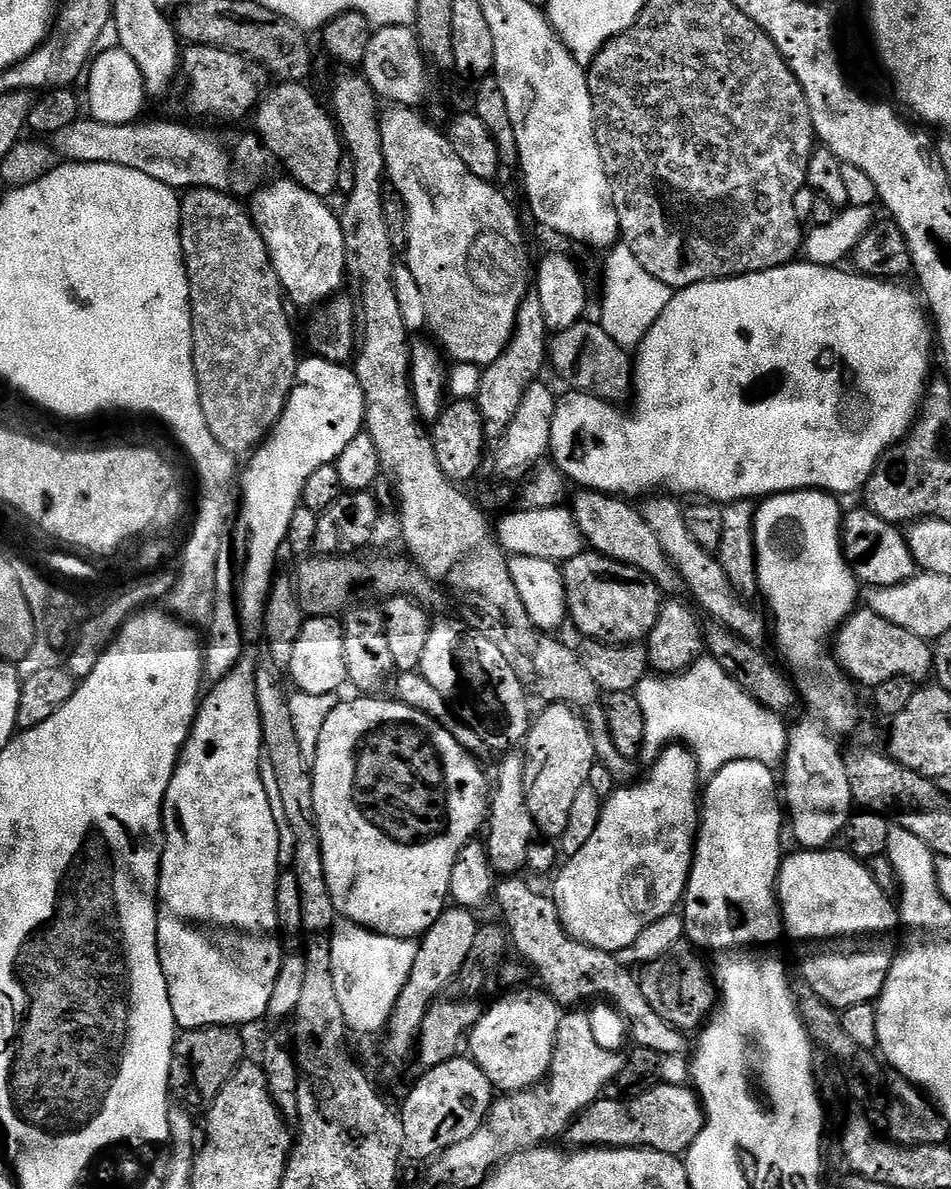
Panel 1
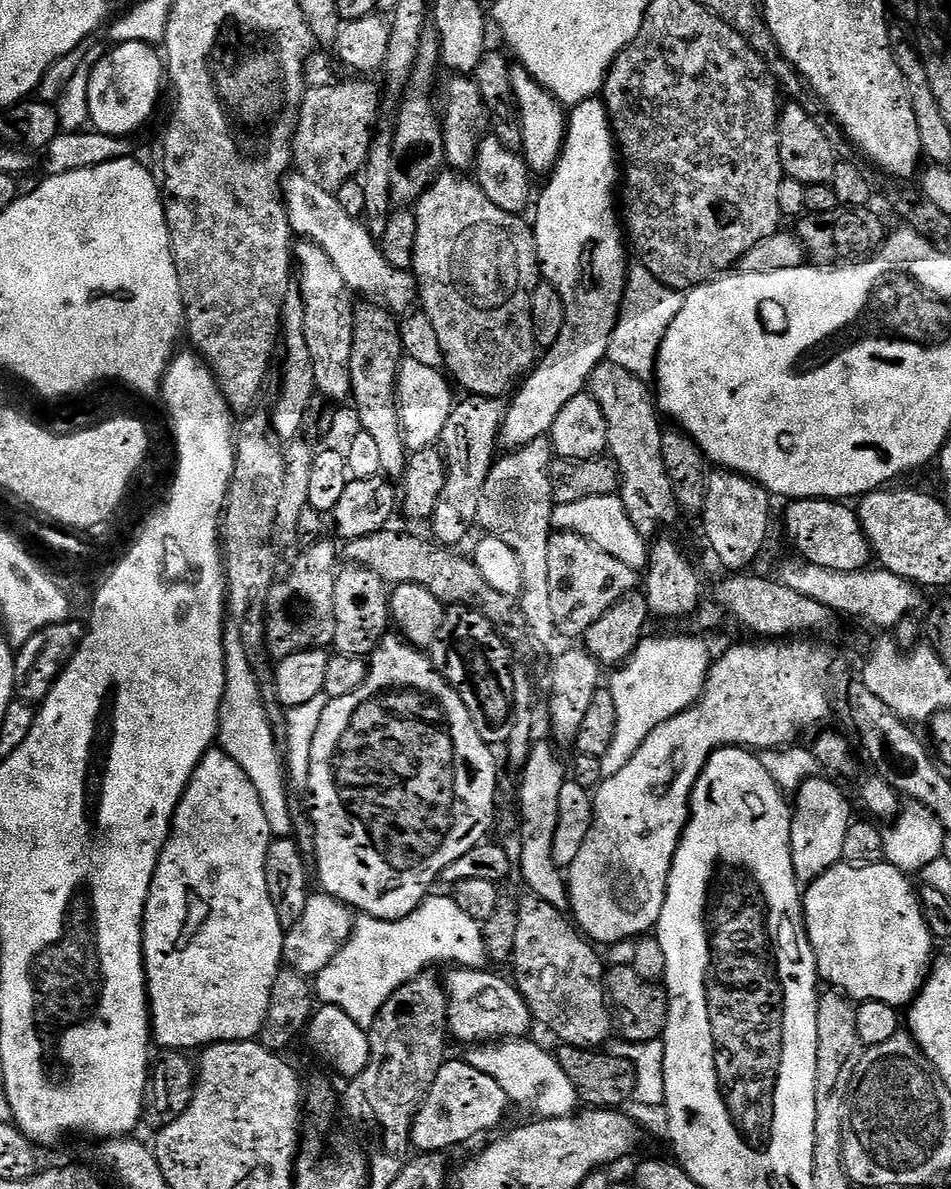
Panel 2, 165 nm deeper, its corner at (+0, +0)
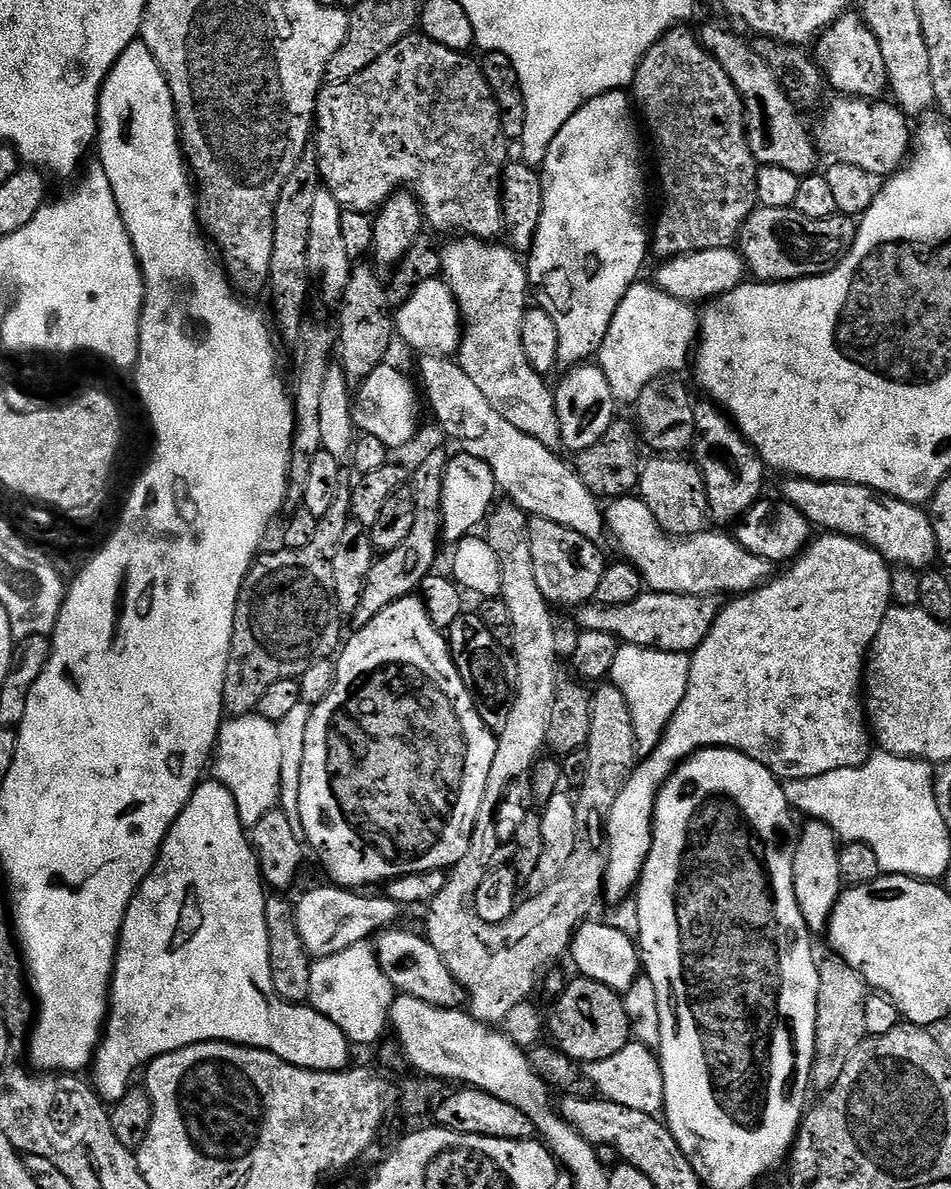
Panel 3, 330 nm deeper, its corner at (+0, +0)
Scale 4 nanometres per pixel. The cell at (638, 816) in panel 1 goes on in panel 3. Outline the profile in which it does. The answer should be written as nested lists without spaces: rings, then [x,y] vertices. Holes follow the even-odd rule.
[[[835,534],[821,535],[821,540],[813,539],[803,553],[796,557],[789,572],[784,572],[780,577],[769,579],[767,584],[759,588],[737,595],[728,605],[721,607],[716,614],[716,620],[707,636],[701,640],[695,652],[691,653],[692,665],[688,668],[688,685],[684,688],[684,697],[679,697],[670,719],[663,725],[664,733],[656,744],[656,749],[648,757],[641,759],[636,767],[631,769],[630,775],[620,787],[620,793],[616,795],[616,801],[608,811],[606,821],[606,855],[608,866],[604,870],[603,895],[610,903],[616,904],[619,900],[629,899],[630,893],[639,885],[640,874],[644,871],[644,863],[652,849],[652,822],[656,819],[656,798],[669,776],[684,763],[688,757],[699,752],[702,748],[733,748],[751,760],[756,760],[762,766],[769,768],[781,781],[801,780],[807,776],[817,776],[830,770],[839,768],[859,768],[868,763],[870,747],[870,725],[866,719],[866,704],[862,699],[862,681],[866,667],[866,657],[872,646],[872,639],[878,634],[882,626],[882,618],[886,618],[888,609],[893,607],[892,599],[892,573],[887,560],[881,552],[875,552],[871,546],[862,540],[855,540],[849,536]]]

